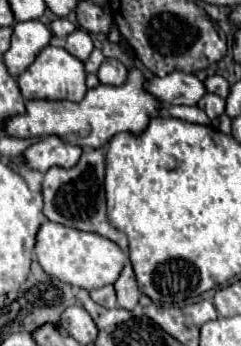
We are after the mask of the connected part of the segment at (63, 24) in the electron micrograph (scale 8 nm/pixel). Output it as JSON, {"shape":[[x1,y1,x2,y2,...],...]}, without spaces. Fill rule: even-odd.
{"shape":[[55,19,51,25,49,25,49,31,53,33,53,39,63,39,67,37,71,31,75,29,75,25,67,19]]}

